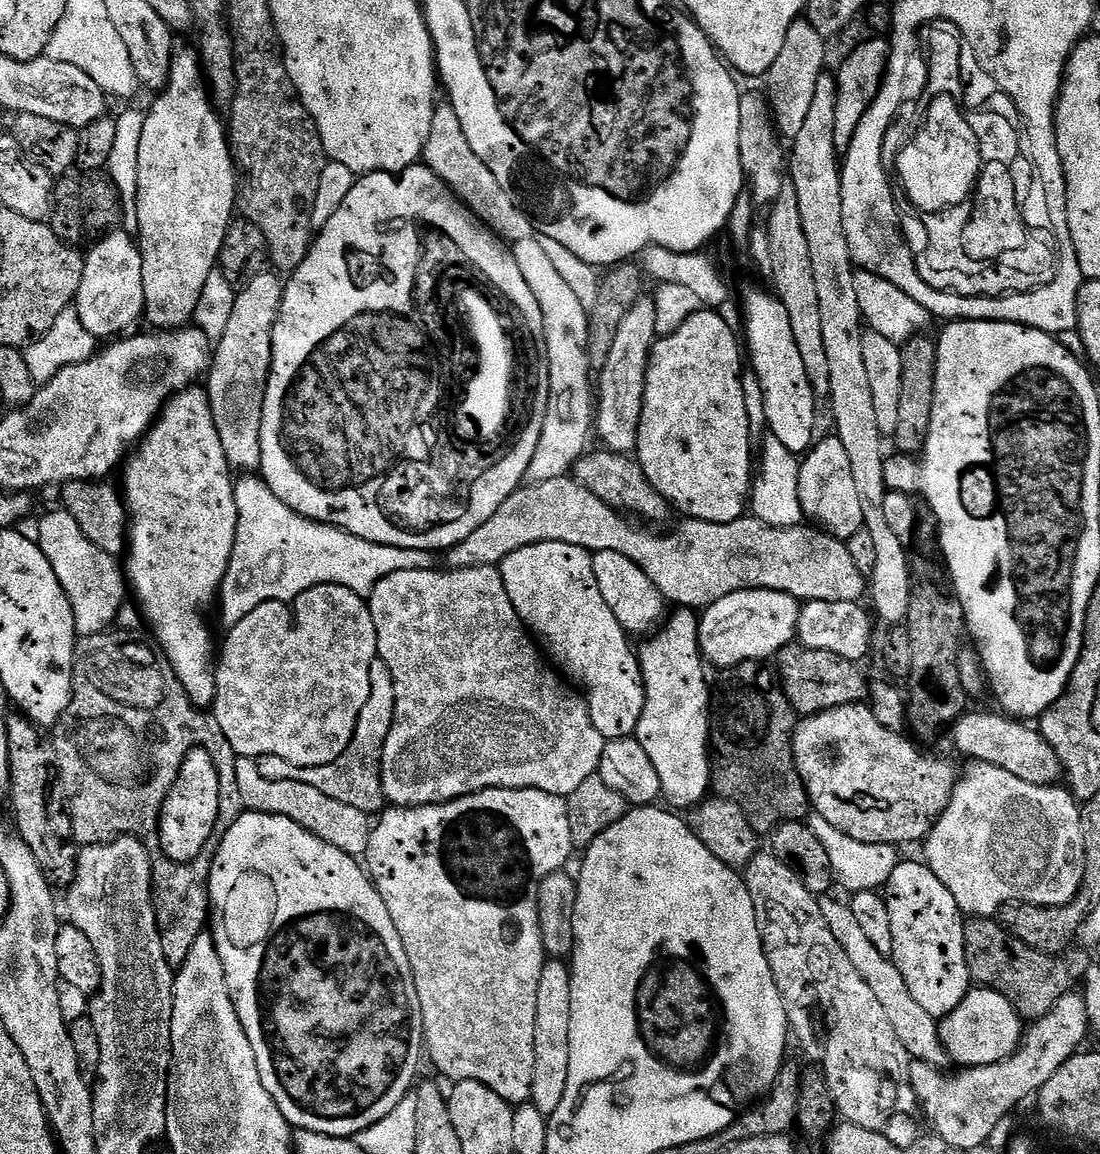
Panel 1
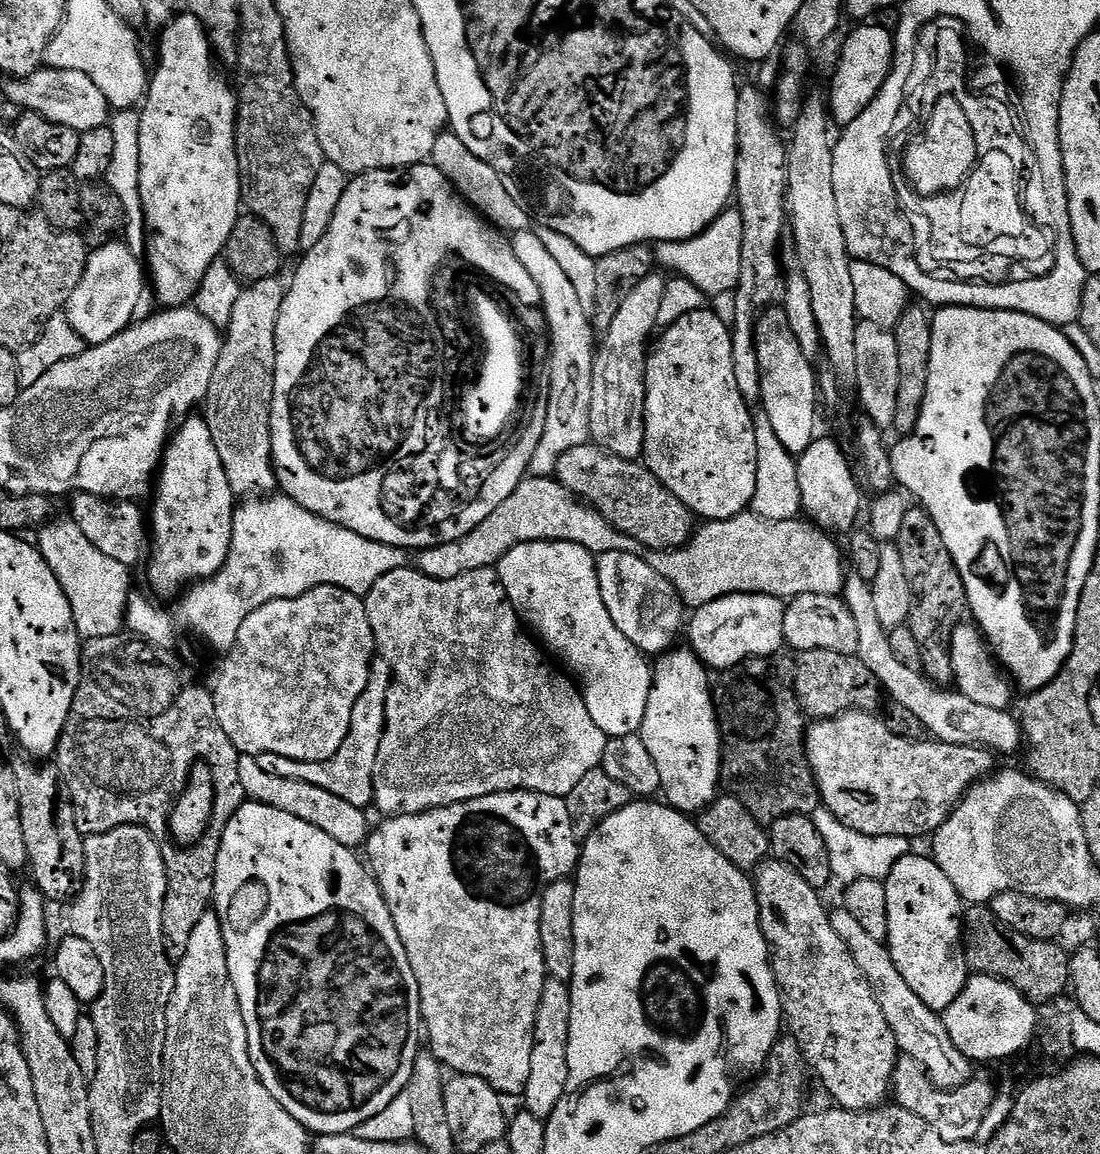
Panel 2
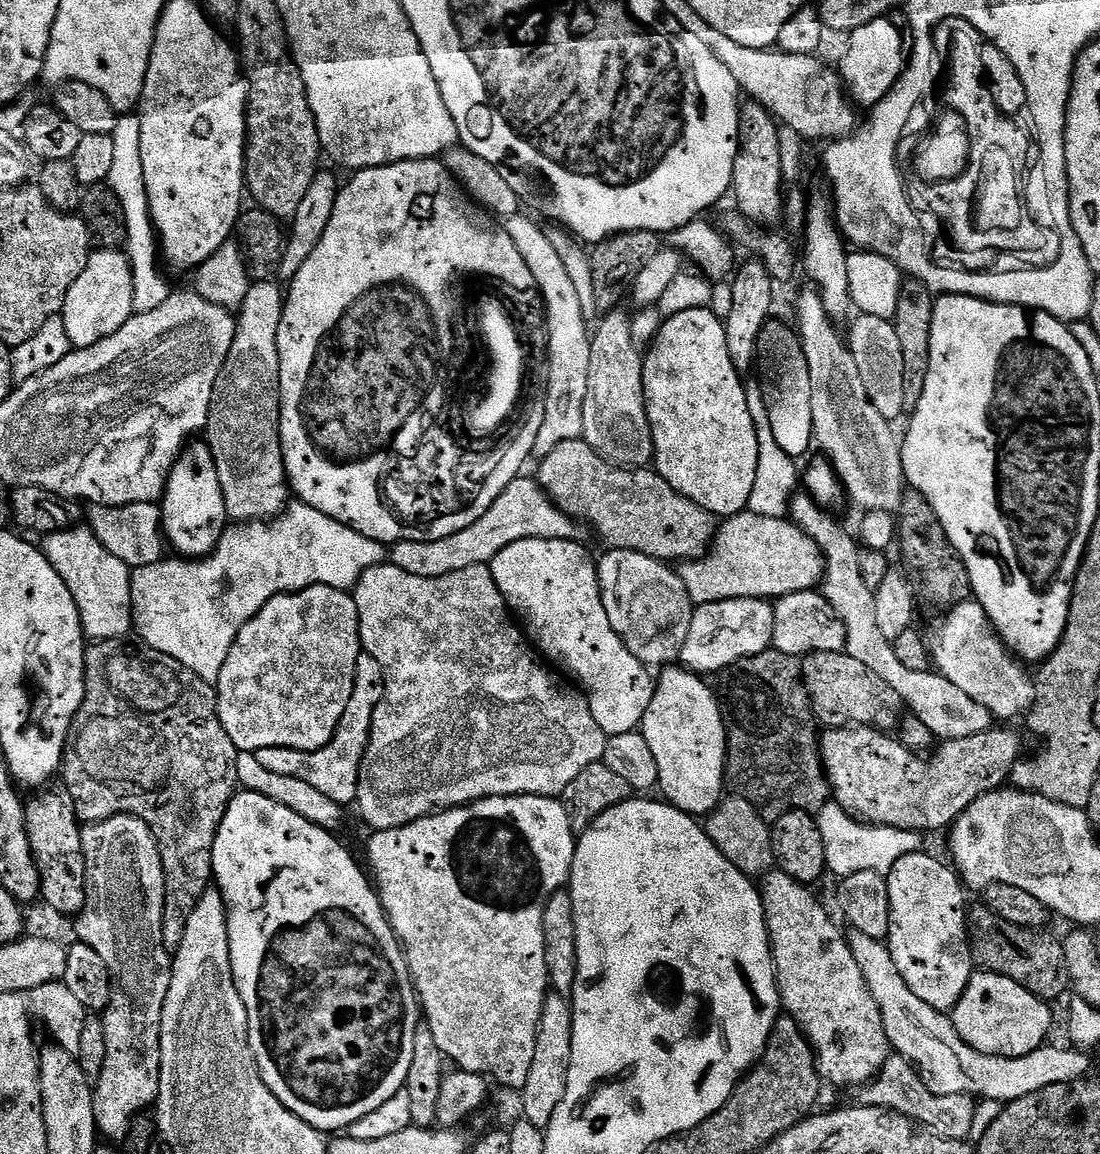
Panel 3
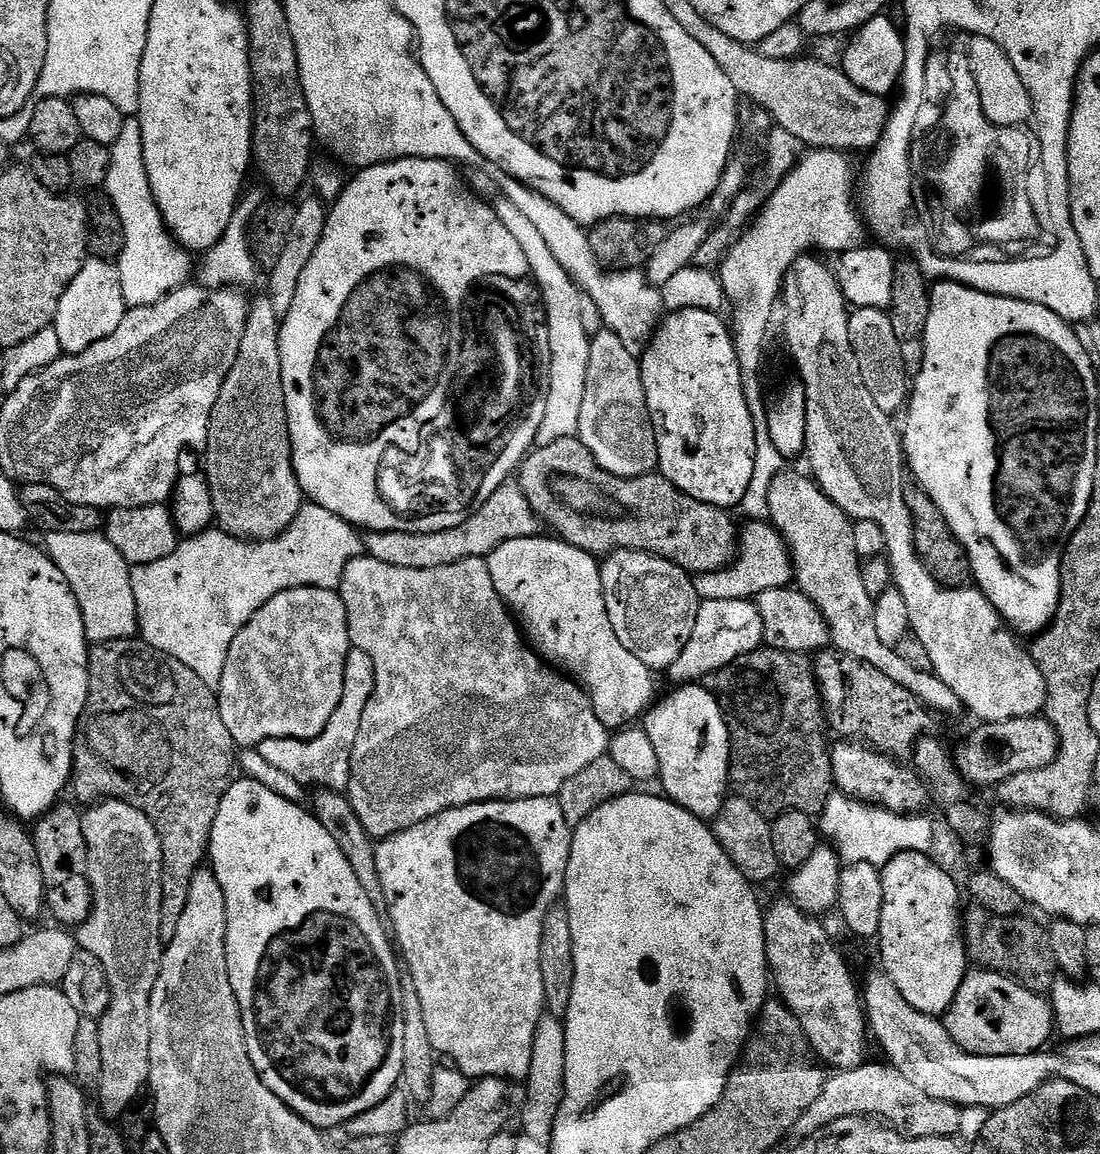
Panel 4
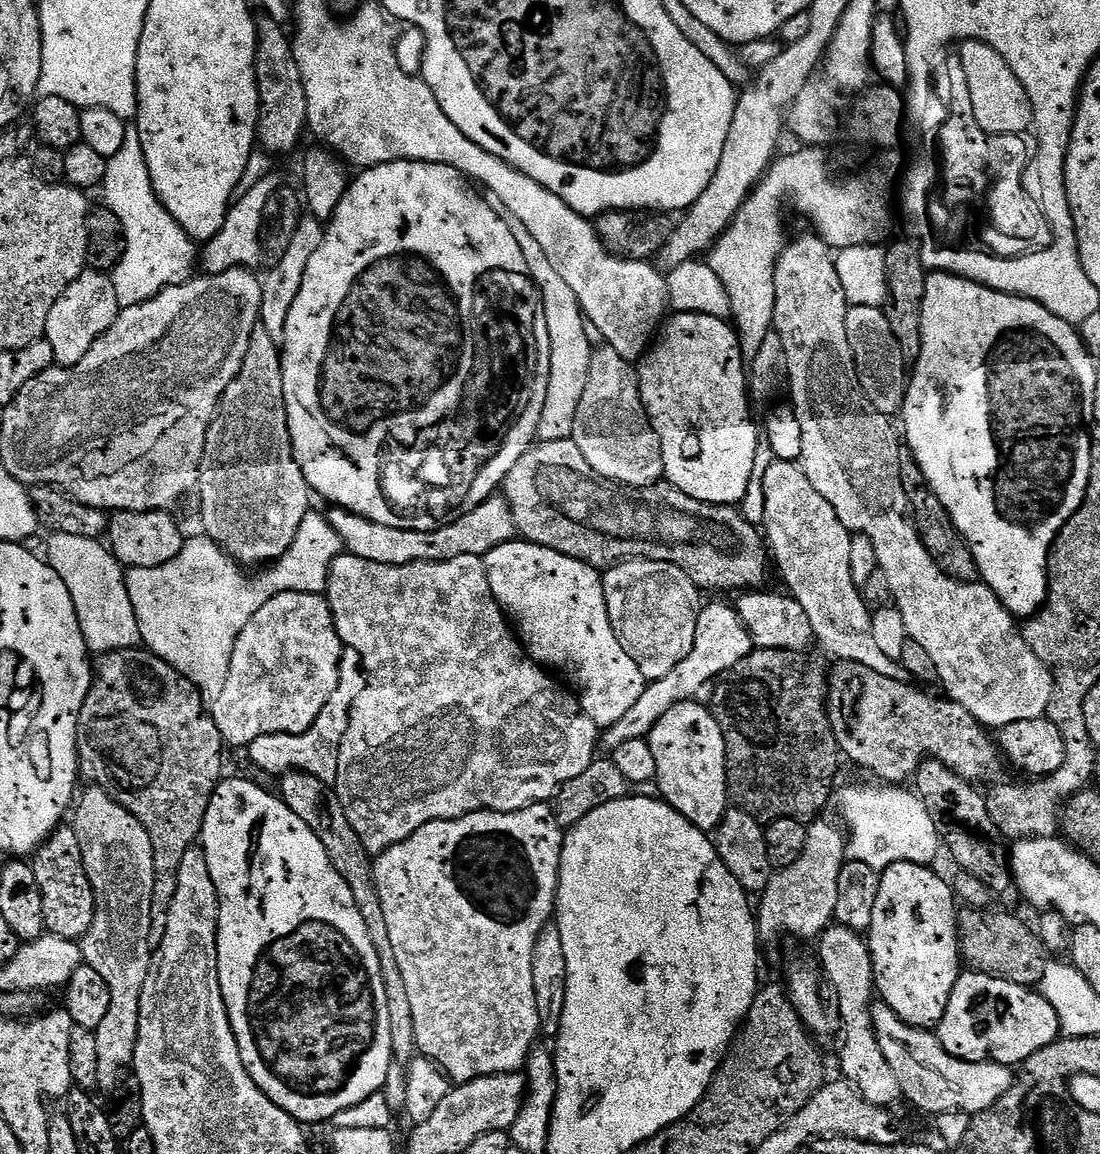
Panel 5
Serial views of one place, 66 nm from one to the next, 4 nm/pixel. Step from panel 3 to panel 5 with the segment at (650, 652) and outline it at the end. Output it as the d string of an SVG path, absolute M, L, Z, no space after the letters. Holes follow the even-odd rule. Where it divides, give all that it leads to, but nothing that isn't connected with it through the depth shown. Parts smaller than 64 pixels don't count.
M626 560L611 565L603 573L604 593L606 594L606 610L610 614L610 626L626 654L634 658L638 670L642 670L645 681L661 680L685 660L694 646L694 634L698 626L702 607L701 589L696 587L690 578L678 566L653 560Z

